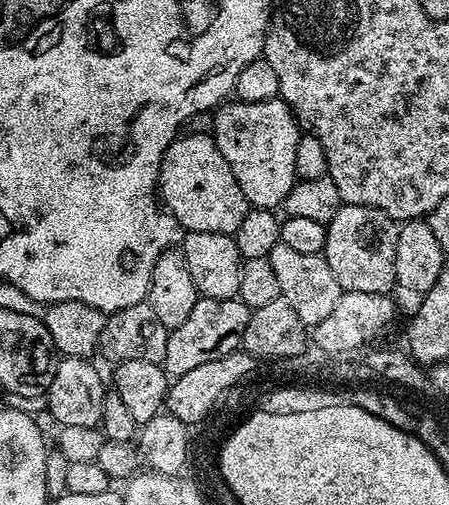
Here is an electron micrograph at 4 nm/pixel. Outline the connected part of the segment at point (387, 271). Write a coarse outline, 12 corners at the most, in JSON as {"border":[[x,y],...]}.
{"border":[[343,205],[324,252],[343,292],[395,290],[395,220]]}

